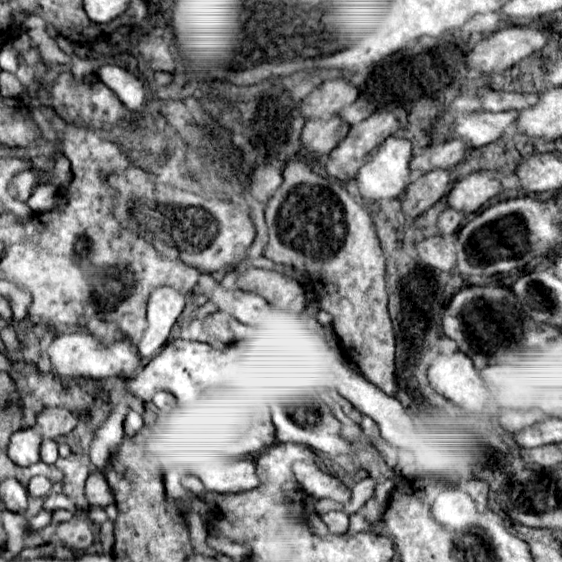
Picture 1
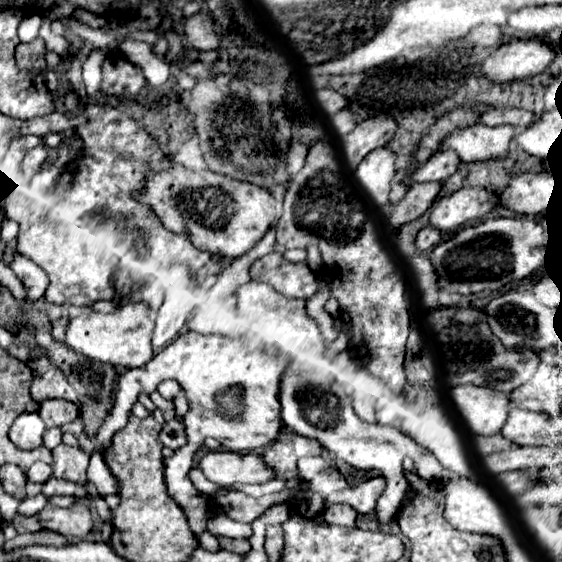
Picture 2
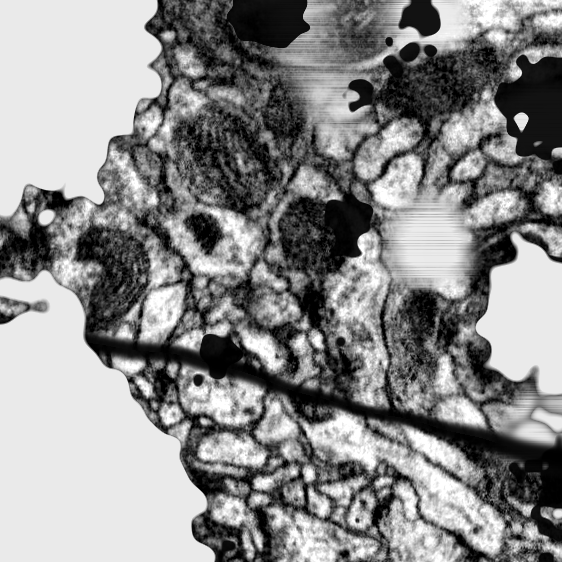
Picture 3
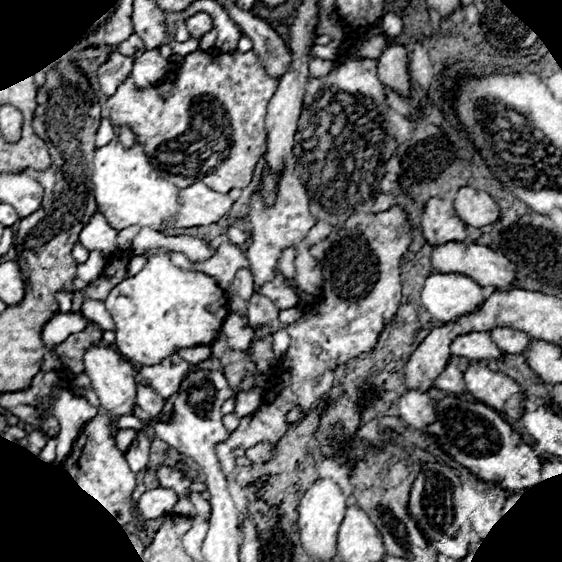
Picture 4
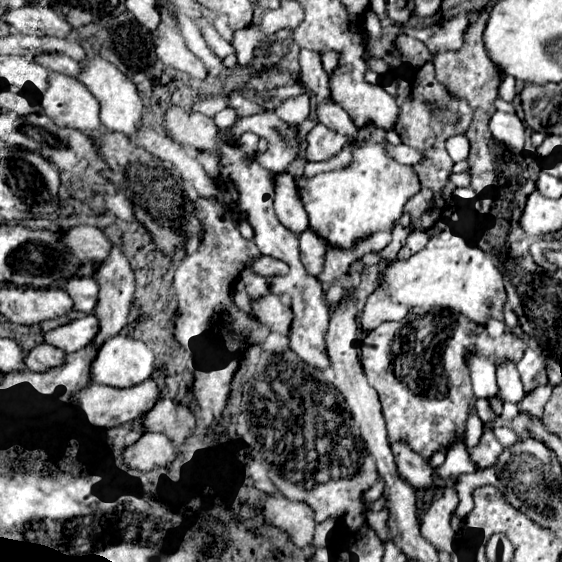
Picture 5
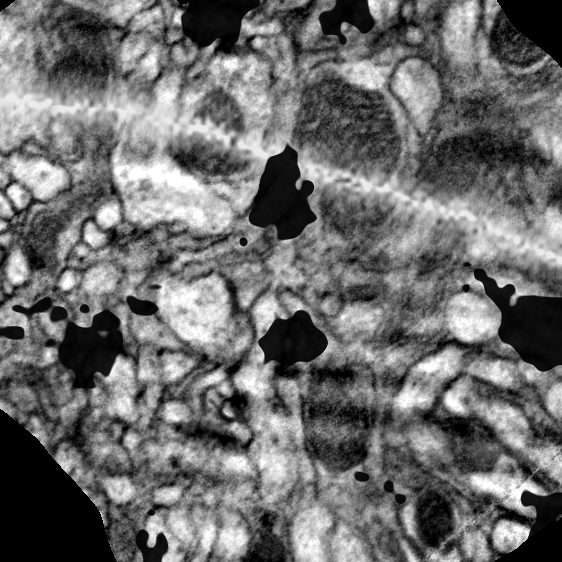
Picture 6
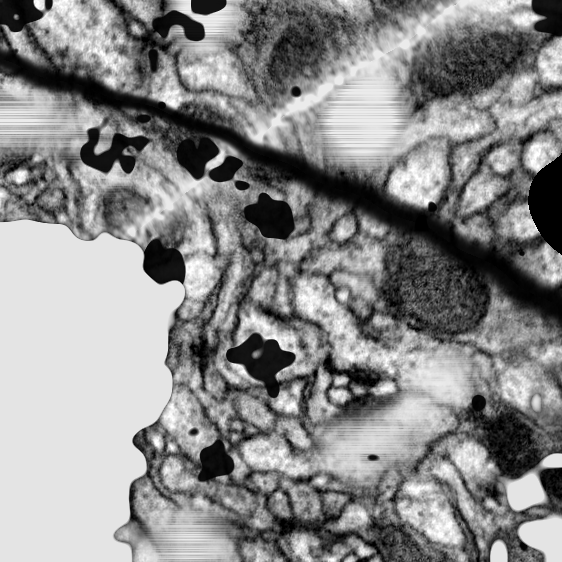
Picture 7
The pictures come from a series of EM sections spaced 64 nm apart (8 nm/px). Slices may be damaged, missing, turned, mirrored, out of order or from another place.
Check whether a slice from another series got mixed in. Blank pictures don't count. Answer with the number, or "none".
none

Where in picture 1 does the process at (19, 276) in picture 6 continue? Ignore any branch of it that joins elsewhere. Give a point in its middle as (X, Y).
(98, 493)

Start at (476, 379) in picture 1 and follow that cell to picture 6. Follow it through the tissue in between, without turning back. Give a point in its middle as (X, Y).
(309, 531)

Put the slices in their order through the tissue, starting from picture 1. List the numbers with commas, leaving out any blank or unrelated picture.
1, 2, 3, 4, 5, 6, 7

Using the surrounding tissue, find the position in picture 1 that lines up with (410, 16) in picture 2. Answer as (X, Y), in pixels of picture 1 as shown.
(408, 7)

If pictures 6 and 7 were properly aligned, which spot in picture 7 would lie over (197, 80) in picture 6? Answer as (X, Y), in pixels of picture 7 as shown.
(79, 202)

